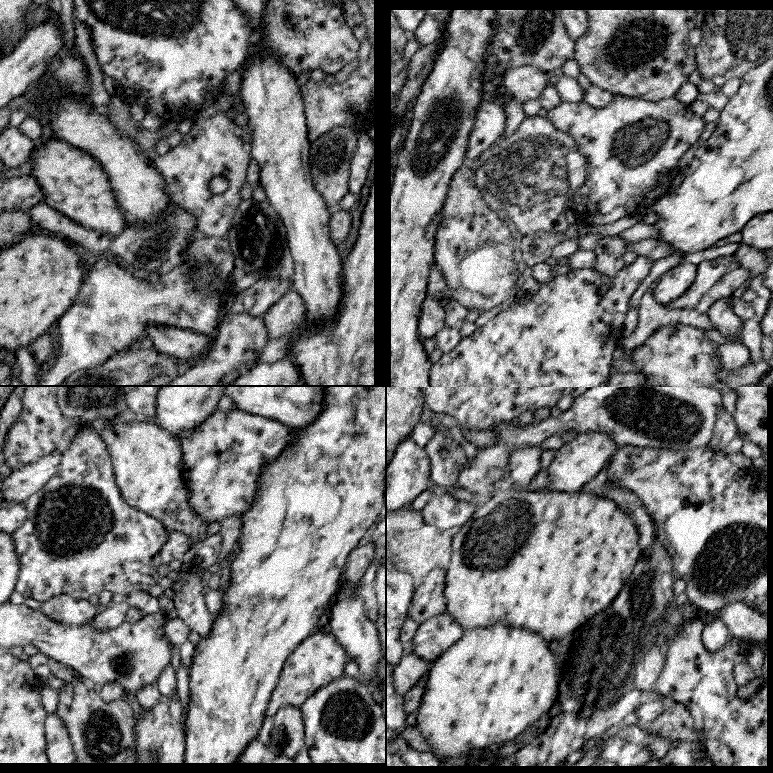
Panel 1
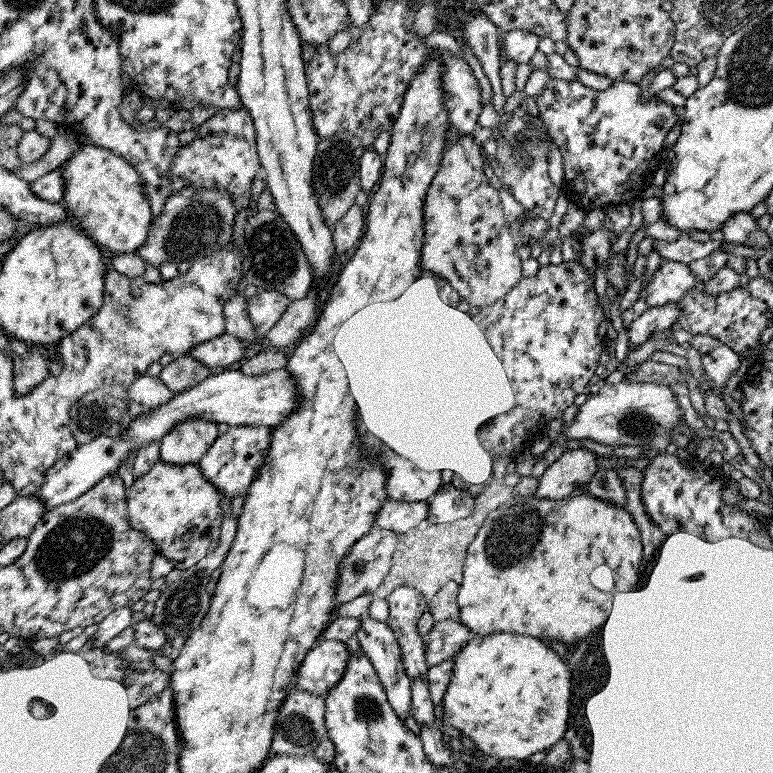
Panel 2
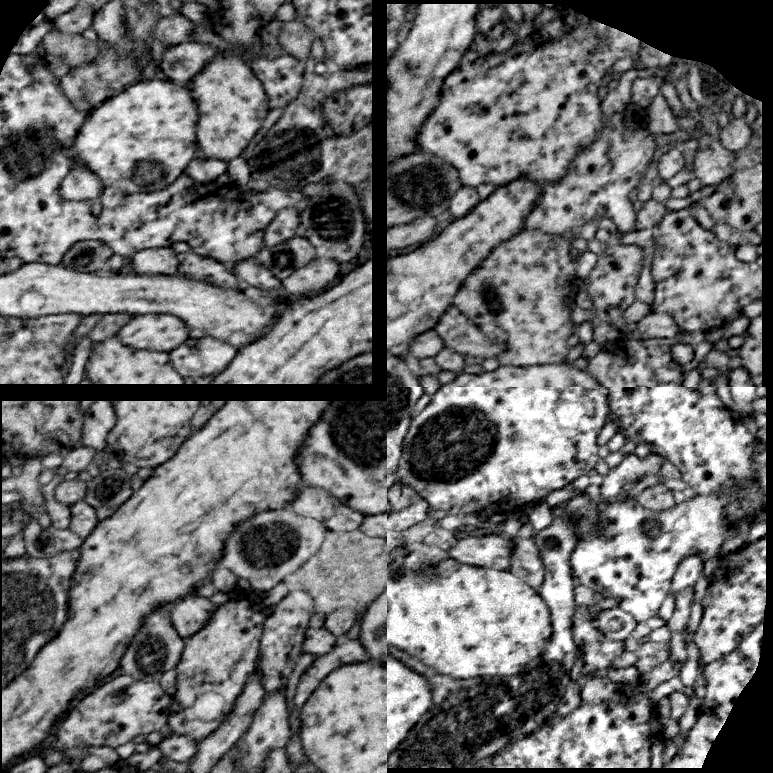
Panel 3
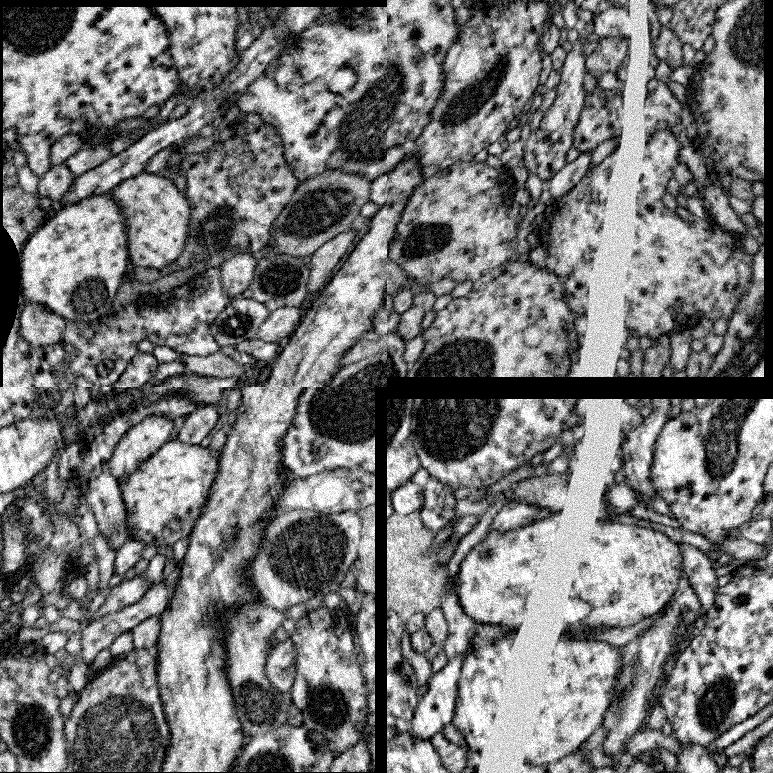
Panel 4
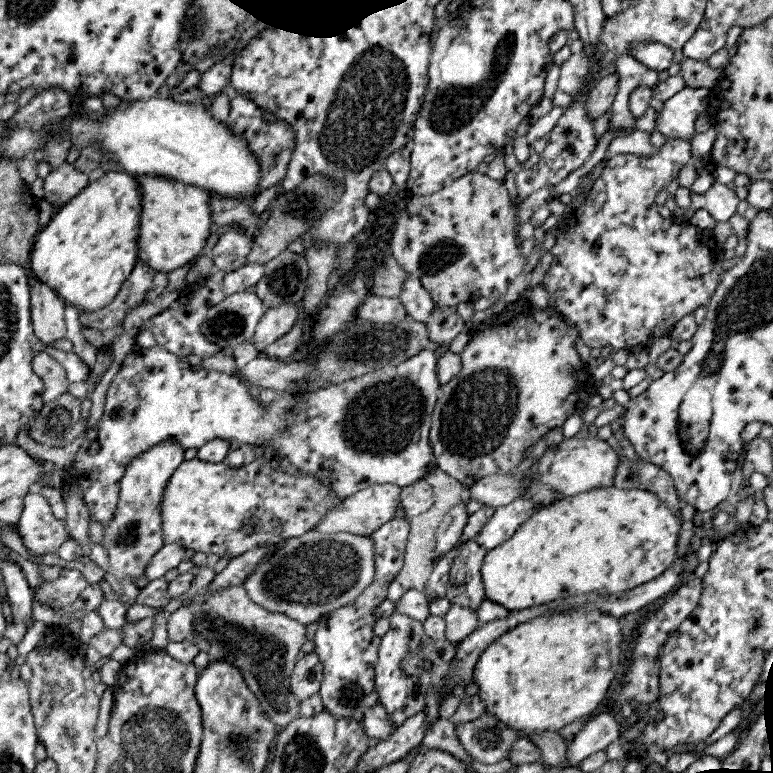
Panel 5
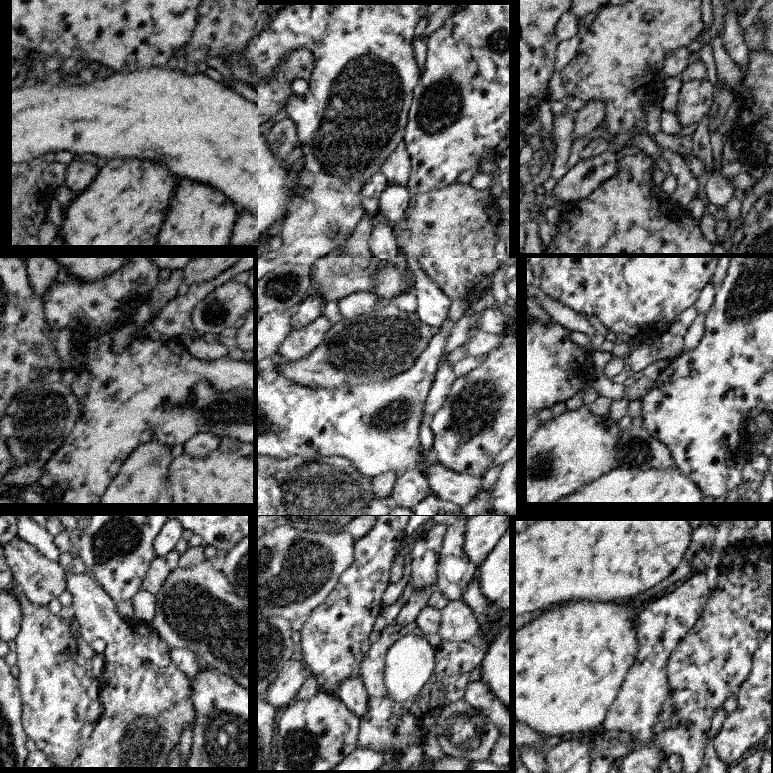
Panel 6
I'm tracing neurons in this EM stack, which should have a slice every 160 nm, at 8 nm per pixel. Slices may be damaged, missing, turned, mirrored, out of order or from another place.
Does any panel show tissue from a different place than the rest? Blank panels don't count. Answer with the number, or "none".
none

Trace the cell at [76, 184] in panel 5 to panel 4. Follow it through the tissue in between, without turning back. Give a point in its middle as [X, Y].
[53, 185]

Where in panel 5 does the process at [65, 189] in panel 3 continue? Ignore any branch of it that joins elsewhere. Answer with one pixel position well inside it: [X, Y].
[48, 319]

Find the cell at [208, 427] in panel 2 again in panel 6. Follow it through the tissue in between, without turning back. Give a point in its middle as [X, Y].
[117, 547]

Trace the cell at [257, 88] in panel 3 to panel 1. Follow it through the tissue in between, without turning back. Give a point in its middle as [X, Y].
[74, 184]

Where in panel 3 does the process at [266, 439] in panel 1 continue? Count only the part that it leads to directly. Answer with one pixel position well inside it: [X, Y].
[197, 358]

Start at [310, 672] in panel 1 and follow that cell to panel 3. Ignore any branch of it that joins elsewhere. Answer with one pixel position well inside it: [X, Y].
[189, 616]

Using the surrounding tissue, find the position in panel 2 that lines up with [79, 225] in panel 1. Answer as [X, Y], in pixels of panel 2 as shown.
[88, 226]

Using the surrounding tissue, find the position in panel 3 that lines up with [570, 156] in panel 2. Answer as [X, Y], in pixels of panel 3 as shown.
[655, 278]

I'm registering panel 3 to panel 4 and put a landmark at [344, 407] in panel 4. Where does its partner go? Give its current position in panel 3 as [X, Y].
[359, 427]

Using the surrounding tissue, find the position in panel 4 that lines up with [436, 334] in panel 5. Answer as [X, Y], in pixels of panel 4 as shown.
[411, 315]

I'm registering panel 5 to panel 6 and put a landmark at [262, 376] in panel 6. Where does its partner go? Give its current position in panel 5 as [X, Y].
[262, 377]

